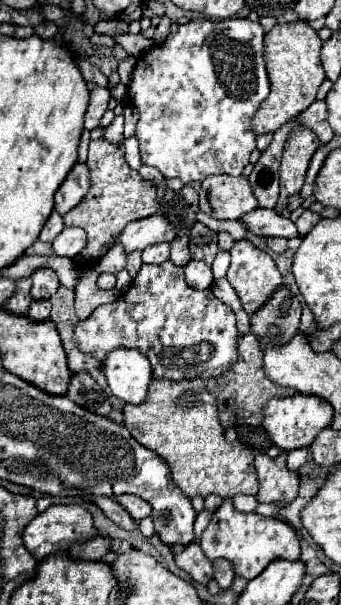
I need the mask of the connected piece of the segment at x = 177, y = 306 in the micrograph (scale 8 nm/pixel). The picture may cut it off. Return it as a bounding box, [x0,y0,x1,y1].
[73,261,239,381]

